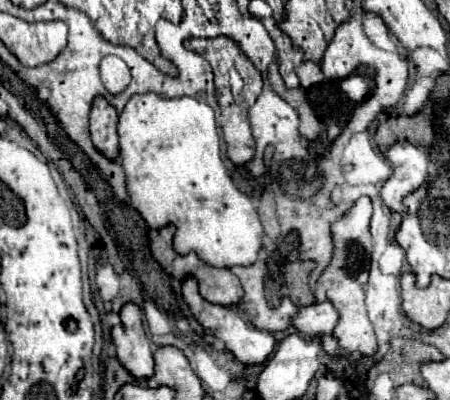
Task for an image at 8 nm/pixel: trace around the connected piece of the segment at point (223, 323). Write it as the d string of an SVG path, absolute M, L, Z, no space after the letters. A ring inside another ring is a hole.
M187 277L183 281L183 299L185 303L189 305L189 311L193 313L193 317L205 327L209 329L217 339L221 339L227 349L237 357L237 361L241 361L243 365L261 365L267 361L267 357L273 353L273 347L275 347L275 335L269 333L269 331L261 331L257 327L251 327L247 325L239 313L235 313L233 309L229 307L223 307L223 305L215 305L215 303L209 303L205 301L201 295L199 295L199 289L197 289L197 281L193 281L193 277Z

